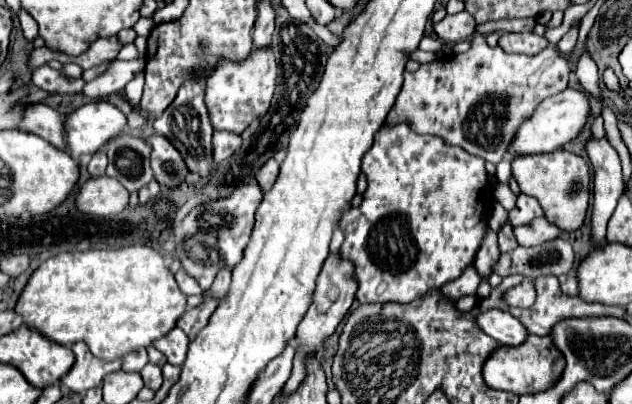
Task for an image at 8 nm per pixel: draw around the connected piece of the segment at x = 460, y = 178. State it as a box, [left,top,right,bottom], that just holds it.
[338,123,492,305]

